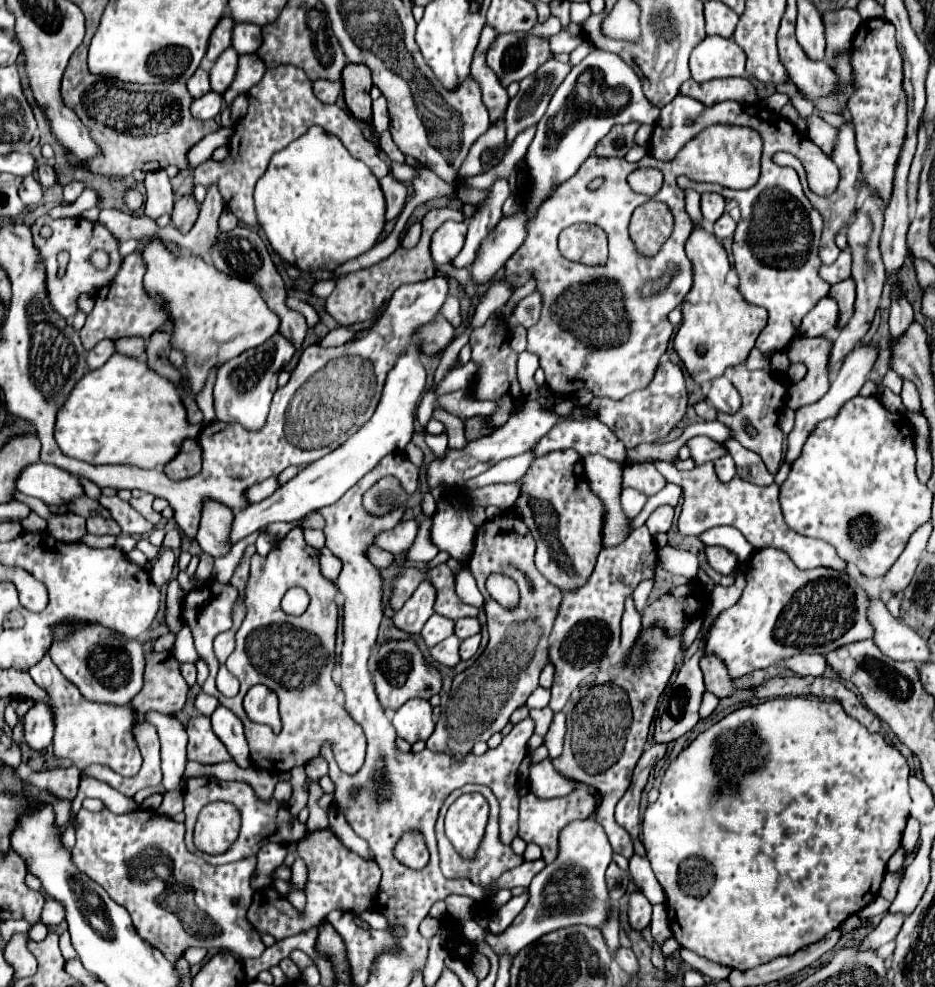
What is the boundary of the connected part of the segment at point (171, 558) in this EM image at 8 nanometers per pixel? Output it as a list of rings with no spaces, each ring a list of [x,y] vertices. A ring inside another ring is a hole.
[[[163,551],[161,557],[153,563],[153,569],[151,569],[151,581],[155,583],[155,587],[163,587],[169,577],[171,577],[171,569],[175,565],[175,555],[173,551]]]

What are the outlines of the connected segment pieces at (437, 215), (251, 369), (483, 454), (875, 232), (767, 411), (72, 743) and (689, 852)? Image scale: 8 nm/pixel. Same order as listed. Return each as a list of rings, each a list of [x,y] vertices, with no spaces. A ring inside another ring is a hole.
[[[451,207],[433,209],[421,221],[423,233],[421,233],[421,239],[419,239],[417,247],[413,247],[413,249],[397,249],[387,259],[379,261],[377,265],[373,265],[369,269],[343,275],[337,281],[335,291],[327,299],[327,313],[341,325],[355,325],[355,323],[363,323],[363,321],[373,321],[383,313],[383,309],[387,307],[387,301],[391,299],[391,295],[393,295],[393,291],[397,287],[401,287],[405,283],[417,283],[417,281],[433,277],[435,275],[435,267],[433,267],[433,259],[431,259],[431,251],[429,251],[429,239],[435,233],[435,229],[439,225],[443,225],[445,221],[449,221],[449,219],[463,221],[465,215],[463,215],[463,211],[451,209]]]
[[[275,333],[265,345],[249,349],[239,357],[227,361],[217,373],[213,397],[215,397],[215,413],[217,421],[225,423],[241,423],[245,429],[263,427],[263,419],[267,419],[271,397],[277,391],[277,375],[287,363],[291,363],[295,355],[295,345],[291,339]]]
[[[527,401],[525,409],[521,413],[511,415],[509,421],[503,427],[499,427],[491,437],[483,437],[483,441],[467,443],[467,447],[463,447],[463,449],[447,449],[447,457],[443,461],[435,459],[429,465],[429,471],[427,471],[429,487],[433,489],[433,487],[437,487],[441,483],[447,483],[451,487],[463,487],[465,481],[477,477],[479,473],[485,473],[497,461],[529,451],[533,445],[539,443],[539,437],[543,437],[543,435],[547,435],[551,431],[555,421],[559,421],[559,417],[555,417],[553,413],[543,411],[539,401]]]
[[[869,197],[863,207],[857,209],[853,223],[847,229],[847,247],[851,251],[853,257],[853,279],[857,281],[857,301],[855,301],[855,311],[853,317],[849,319],[849,323],[839,331],[837,339],[831,345],[829,351],[829,369],[841,361],[845,355],[849,355],[855,345],[865,337],[865,333],[871,327],[871,321],[875,317],[875,311],[879,307],[879,297],[881,297],[881,289],[885,283],[885,269],[883,269],[883,261],[879,257],[879,235],[883,229],[883,203],[877,201],[877,197]]]
[[[737,365],[735,369],[731,369],[729,379],[741,395],[741,409],[739,409],[739,413],[717,413],[717,419],[725,427],[731,429],[733,439],[737,439],[743,447],[755,451],[763,459],[763,463],[767,465],[767,471],[771,475],[775,475],[781,465],[781,451],[783,451],[783,431],[779,427],[779,415],[783,409],[783,395],[787,393],[787,385],[783,385],[781,377],[777,377],[775,373],[771,373],[767,369],[749,371],[743,365]],[[745,423],[753,425],[759,431],[757,437],[747,435]]]
[[[47,655],[41,665],[35,665],[35,669],[29,669],[29,675],[33,681],[47,691],[55,723],[55,735],[53,735],[53,749],[55,757],[59,759],[71,759],[79,769],[85,769],[91,763],[109,765],[115,773],[123,777],[133,777],[141,769],[141,753],[133,739],[133,709],[131,707],[115,707],[115,705],[103,705],[87,701],[57,669],[57,665]]]
[[[781,697],[759,705],[745,705],[735,709],[707,731],[699,733],[695,741],[683,749],[667,767],[659,785],[659,799],[647,807],[641,833],[647,849],[647,859],[655,877],[667,895],[667,915],[673,937],[681,947],[731,969],[751,969],[769,963],[783,955],[821,941],[829,931],[837,929],[849,915],[859,913],[879,895],[881,881],[887,871],[887,861],[901,847],[901,835],[909,819],[911,797],[907,791],[909,765],[905,757],[879,733],[869,733],[859,721],[845,713],[839,701],[817,697]]]

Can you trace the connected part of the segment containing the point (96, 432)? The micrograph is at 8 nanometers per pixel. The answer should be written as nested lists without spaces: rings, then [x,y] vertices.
[[[115,353],[103,367],[87,371],[77,381],[71,395],[57,413],[55,441],[65,455],[87,461],[91,465],[133,465],[141,469],[155,469],[167,465],[179,451],[183,439],[197,437],[199,431],[201,427],[187,423],[185,407],[177,395],[177,387],[171,381],[151,373],[145,363]]]

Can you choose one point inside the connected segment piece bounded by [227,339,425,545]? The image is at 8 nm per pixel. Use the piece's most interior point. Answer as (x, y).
(324, 482)

